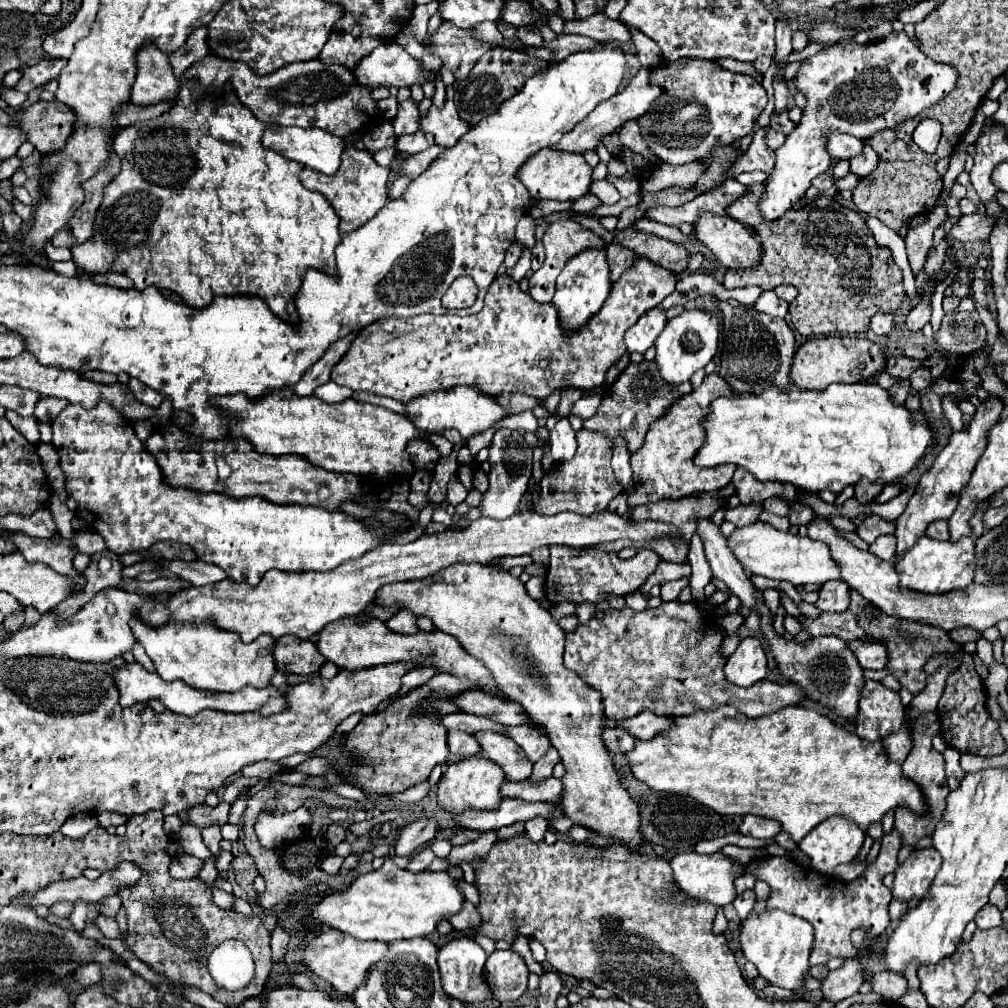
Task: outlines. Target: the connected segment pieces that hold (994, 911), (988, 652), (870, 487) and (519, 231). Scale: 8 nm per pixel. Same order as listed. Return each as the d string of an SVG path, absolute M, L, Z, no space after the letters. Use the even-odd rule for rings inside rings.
M985 905L979 913L977 913L977 917L975 917L975 923L977 923L977 927L981 929L981 927L1001 927L1003 925L1003 919L1001 919L1001 911L997 909L997 907L993 907L993 905Z
M976 642L977 655L989 669L994 663L992 644L990 642Z
M859 479L855 485L853 485L853 497L859 501L859 503L871 503L879 497L881 489L883 489L885 481L869 481L869 479Z
M525 214L516 226L516 241L531 250L536 244L535 230L534 219L529 214Z

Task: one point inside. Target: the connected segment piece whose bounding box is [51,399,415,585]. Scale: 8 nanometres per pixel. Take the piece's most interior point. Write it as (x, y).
(120, 490)

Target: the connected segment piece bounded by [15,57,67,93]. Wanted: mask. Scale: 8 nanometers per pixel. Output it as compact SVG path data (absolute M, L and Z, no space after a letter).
M45 57L41 59L37 65L31 65L31 67L25 67L23 69L23 75L19 79L19 83L15 85L17 91L23 91L23 93L31 93L33 89L37 87L43 87L45 83L49 83L51 79L57 79L61 69L67 65L65 59L51 59L51 57Z

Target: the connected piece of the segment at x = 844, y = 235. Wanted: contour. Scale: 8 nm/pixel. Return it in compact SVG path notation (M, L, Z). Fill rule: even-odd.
M755 183L747 187L747 193L739 199L735 199L725 213L733 219L737 219L743 225L761 225L761 261L757 267L749 269L727 269L725 273L725 287L747 287L747 285L759 285L763 289L773 289L777 285L793 285L799 289L797 299L789 305L793 327L803 337L819 337L835 331L867 331L869 329L869 317L879 311L895 313L905 299L901 269L895 265L891 251L887 247L879 247L865 225L865 217L859 211L847 209L847 207L835 207L833 199L817 197L809 203L805 203L799 209L791 209L781 221L761 221L761 215L757 213L757 197L763 193L763 183Z

